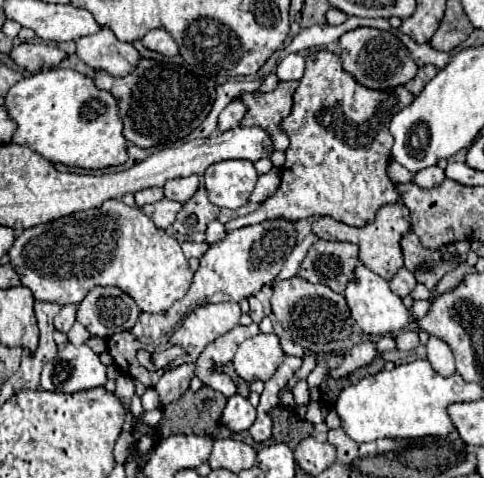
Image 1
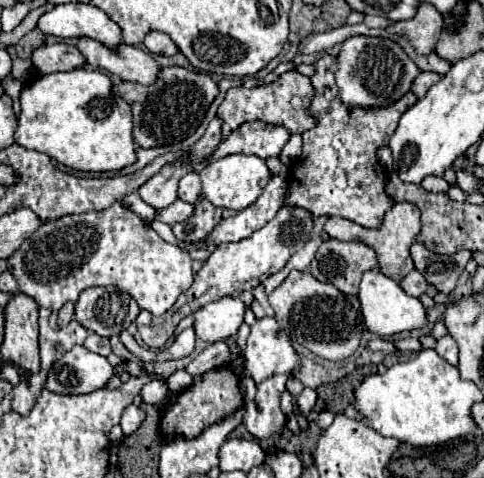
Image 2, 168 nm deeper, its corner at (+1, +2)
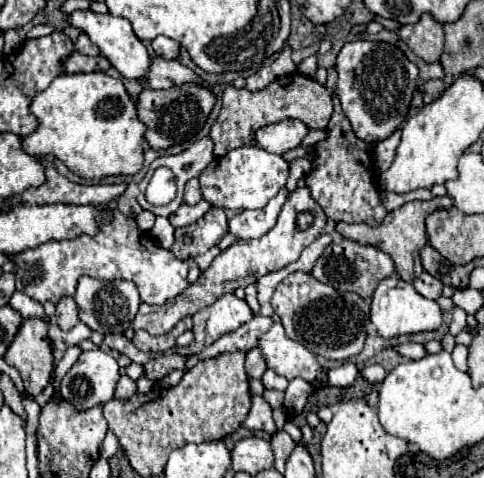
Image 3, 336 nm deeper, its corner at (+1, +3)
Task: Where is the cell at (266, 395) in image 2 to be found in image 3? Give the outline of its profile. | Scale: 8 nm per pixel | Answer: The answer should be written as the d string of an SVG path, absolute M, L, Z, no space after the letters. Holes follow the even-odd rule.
M253 395L253 405L251 411L243 423L247 429L255 429L255 431L265 431L269 435L273 435L277 431L273 417L271 417L271 407L269 403L261 397L261 395Z

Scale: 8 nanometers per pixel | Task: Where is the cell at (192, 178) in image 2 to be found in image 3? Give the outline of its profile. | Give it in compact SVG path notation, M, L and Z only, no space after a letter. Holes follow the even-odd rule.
M191 179L191 181L185 185L185 197L183 197L183 199L185 199L187 205L195 205L195 203L199 203L199 201L203 199L197 179Z

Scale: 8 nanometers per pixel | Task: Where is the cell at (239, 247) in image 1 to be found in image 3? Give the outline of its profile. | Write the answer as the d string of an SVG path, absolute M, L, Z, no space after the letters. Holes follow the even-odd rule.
M309 187L297 189L295 193L289 195L285 205L281 207L277 223L267 235L263 235L261 239L247 239L247 241L241 239L241 241L233 243L231 247L227 247L225 251L221 251L215 257L215 261L209 265L209 269L201 273L199 281L189 285L185 289L185 295L179 295L177 299L171 299L169 303L165 303L165 307L153 307L153 305L141 303L139 313L137 313L135 321L133 321L133 329L135 331L145 329L151 335L163 335L169 329L173 329L177 325L177 321L181 321L183 317L195 315L199 309L215 303L221 295L225 295L225 293L233 291L235 287L239 287L241 279L243 281L247 279L245 285L249 285L249 283L255 283L259 277L263 277L263 275L267 275L271 271L279 271L279 269L287 267L289 263L297 261L301 251L321 235L325 223L327 223L327 215L319 207L319 203L313 201Z

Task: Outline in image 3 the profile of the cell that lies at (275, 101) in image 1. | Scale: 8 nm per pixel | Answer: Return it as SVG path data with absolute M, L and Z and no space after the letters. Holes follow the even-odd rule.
M295 71L293 75L285 75L277 81L273 81L269 87L251 93L249 89L235 89L233 85L227 85L223 91L223 109L217 117L217 121L211 127L211 139L213 139L213 155L223 157L231 149L243 147L243 145L257 145L255 133L271 123L279 123L283 119L299 119L307 123L311 129L325 129L331 113L331 93L319 85L317 81L309 79L307 75Z

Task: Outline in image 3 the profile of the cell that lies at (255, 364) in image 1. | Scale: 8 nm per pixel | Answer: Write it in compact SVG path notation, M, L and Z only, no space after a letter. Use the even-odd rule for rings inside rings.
M277 315L273 319L275 319L273 327L259 339L259 349L263 351L267 367L287 379L301 377L309 383L315 381L321 369L315 355L309 349L305 349L301 343L291 341L285 335Z

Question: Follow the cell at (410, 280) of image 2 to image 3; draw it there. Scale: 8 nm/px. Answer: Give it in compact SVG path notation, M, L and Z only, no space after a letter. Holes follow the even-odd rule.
M425 271L421 277L417 277L417 279L413 281L413 285L415 285L415 289L417 289L423 297L427 297L427 299L439 299L439 297L441 297L441 291L443 291L443 283L441 283L437 277L429 275L427 271Z

